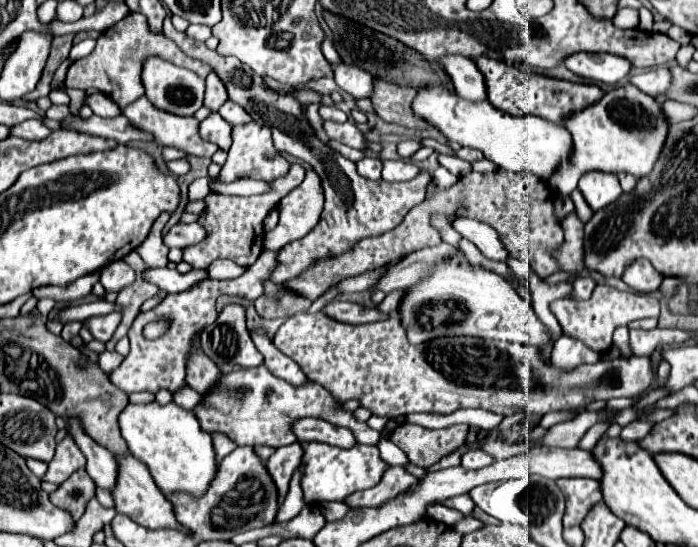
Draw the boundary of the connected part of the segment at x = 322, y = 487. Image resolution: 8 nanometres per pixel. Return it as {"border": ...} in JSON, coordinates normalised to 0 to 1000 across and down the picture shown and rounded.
{"border":[[[437,806],[431,810],[434,835],[431,835],[431,894],[434,894],[434,916],[440,923],[457,923],[463,916],[494,916],[509,898],[523,898],[537,890],[549,865],[554,861],[554,846],[543,835],[540,814],[517,814],[511,810],[503,821],[477,817],[468,810],[451,810]]]}

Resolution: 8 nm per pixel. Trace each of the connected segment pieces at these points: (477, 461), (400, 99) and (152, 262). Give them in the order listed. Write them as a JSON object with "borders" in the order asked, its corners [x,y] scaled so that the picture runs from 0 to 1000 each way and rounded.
{"borders":[[[[683,821],[683,824],[672,824],[672,828],[666,828],[663,839],[660,839],[660,850],[663,850],[666,857],[689,857],[689,854],[703,850],[706,843],[709,843],[709,839],[706,839],[701,828]]],[[[537,144],[534,148],[534,170],[532,188],[537,207],[557,225],[569,225],[589,236],[615,236],[615,229],[606,229],[606,221],[595,221],[589,207],[589,185],[595,177],[595,163],[589,159],[572,159],[566,152]]],[[[242,393],[228,397],[228,404],[222,404],[216,426],[211,430],[211,441],[205,441],[205,448],[199,448],[199,455],[196,455],[196,463],[213,488],[239,488],[242,452],[234,444],[234,430],[231,430],[231,419],[236,415],[239,400],[242,400]]]]}

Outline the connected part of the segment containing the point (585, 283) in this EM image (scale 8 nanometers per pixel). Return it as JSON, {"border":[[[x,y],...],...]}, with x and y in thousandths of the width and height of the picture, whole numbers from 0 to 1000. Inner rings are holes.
{"border":[[[838,506],[838,510],[827,510],[821,514],[821,536],[818,536],[818,547],[821,550],[835,550],[835,547],[844,547],[847,536],[852,528],[852,514],[847,506]]]}

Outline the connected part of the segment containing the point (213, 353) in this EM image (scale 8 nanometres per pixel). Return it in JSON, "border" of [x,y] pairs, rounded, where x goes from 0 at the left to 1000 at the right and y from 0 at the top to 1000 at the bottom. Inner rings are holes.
{"border":[[[345,558],[322,561],[311,587],[291,601],[288,631],[308,667],[334,664],[342,671],[371,671],[377,664],[377,649],[357,616],[351,565]]]}

